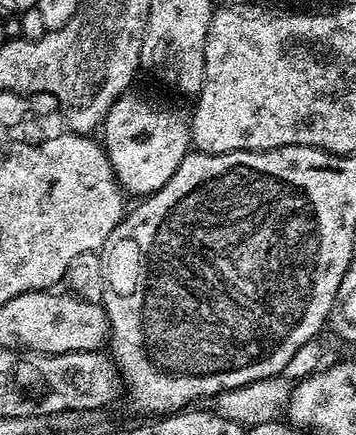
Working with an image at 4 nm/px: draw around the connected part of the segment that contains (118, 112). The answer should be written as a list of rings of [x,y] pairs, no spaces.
[[[129,92],[123,98],[119,98],[104,117],[102,145],[114,168],[116,178],[120,181],[121,190],[129,195],[147,196],[162,189],[170,180],[170,176],[178,172],[182,160],[190,152],[190,126],[185,119],[183,122],[174,111],[167,110],[164,106],[155,106],[152,102],[143,102],[142,99],[135,98],[134,94]]]

